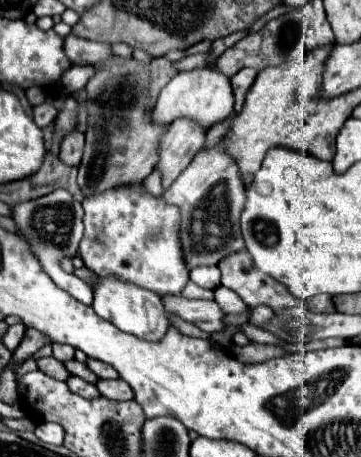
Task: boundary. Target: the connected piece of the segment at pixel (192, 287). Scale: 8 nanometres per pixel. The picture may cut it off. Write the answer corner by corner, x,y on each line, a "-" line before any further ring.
187,282
187,286
183,288
183,292
181,292
181,296
185,296
185,298
201,298
201,300
213,300
213,290
207,290
207,288
201,288
201,286
197,286
195,282

